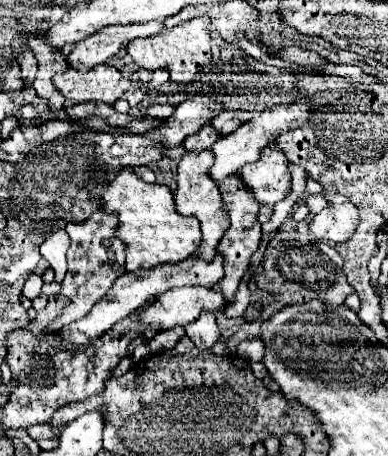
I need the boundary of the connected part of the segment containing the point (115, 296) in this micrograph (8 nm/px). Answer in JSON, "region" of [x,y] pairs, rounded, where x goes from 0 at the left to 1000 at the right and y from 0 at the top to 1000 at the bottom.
{"region":[[[554,559],[554,568],[544,577],[518,572],[513,564],[487,564],[466,577],[451,581],[425,581],[425,586],[405,586],[405,590],[384,590],[384,594],[348,594],[348,599],[317,599],[291,629],[276,638],[276,647],[240,669],[235,686],[224,686],[224,695],[173,713],[162,721],[162,739],[157,739],[157,761],[173,770],[198,770],[198,765],[219,765],[224,757],[235,757],[235,748],[255,743],[265,730],[276,730],[302,704],[332,695],[348,678],[358,678],[363,669],[374,669],[379,660],[389,660],[394,651],[405,651],[410,643],[425,643],[430,634],[446,629],[472,629],[472,625],[534,625],[549,629],[554,621],[564,621],[575,612],[575,568],[570,559]]]}

